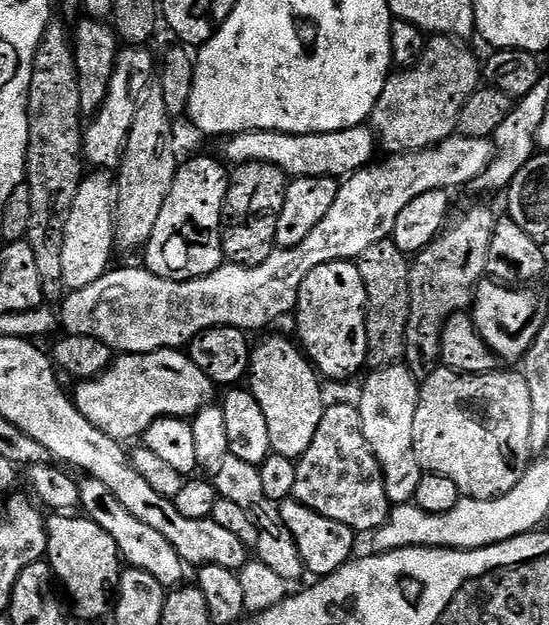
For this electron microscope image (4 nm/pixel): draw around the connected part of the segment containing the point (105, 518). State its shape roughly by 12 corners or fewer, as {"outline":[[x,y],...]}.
{"outline":[[93,477],[80,512],[115,539],[126,566],[166,587],[185,562],[159,531],[139,523]]}

